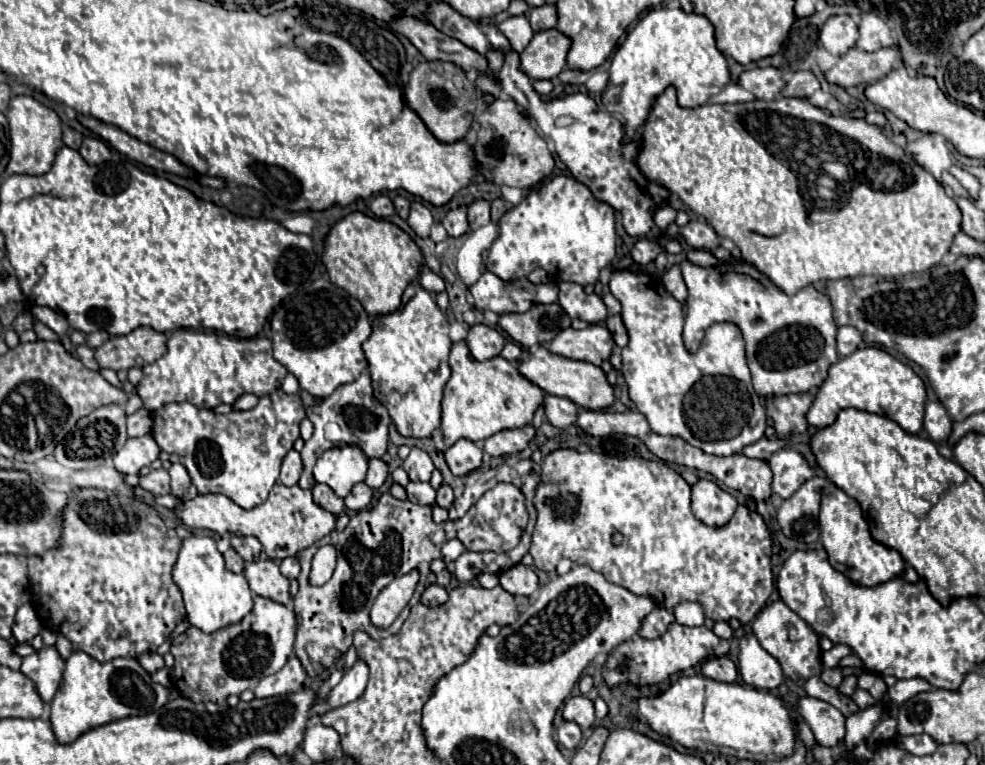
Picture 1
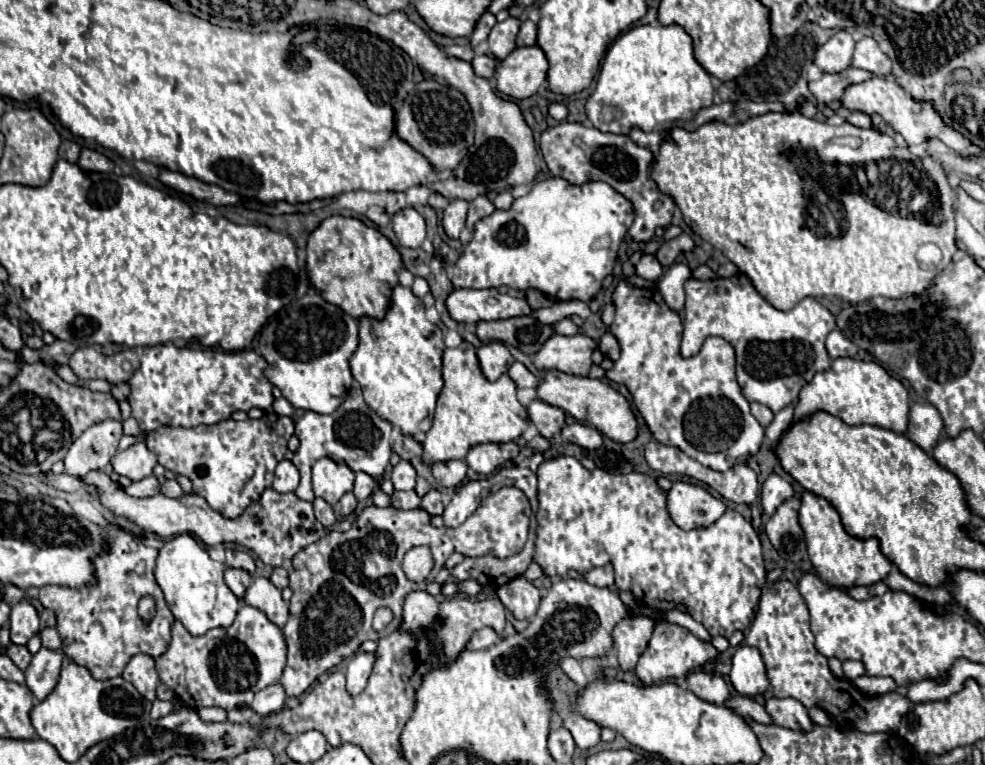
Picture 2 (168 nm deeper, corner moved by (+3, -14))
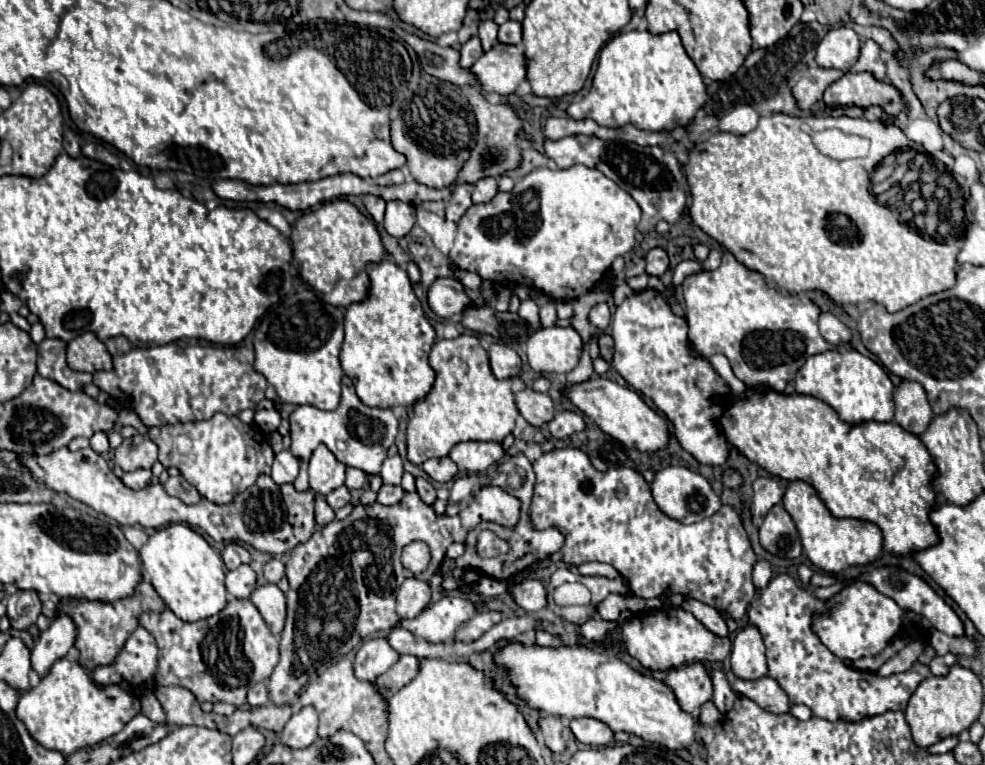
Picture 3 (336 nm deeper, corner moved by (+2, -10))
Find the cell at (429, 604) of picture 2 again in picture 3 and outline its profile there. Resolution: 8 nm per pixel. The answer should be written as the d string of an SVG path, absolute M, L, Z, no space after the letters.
M407 578L397 594L397 614L401 620L417 618L431 602L431 588L427 582Z

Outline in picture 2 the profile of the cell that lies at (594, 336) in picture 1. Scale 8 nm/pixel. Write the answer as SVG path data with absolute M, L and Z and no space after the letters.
M554 334L544 342L544 346L532 356L532 362L538 370L558 370L564 374L586 376L592 366L592 350L598 344L586 334L560 336Z

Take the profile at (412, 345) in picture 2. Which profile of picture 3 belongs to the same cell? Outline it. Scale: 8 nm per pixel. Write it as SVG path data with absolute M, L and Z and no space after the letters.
M383 260L381 264L369 264L367 272L371 278L367 300L351 304L345 314L341 366L353 380L357 396L367 406L409 408L425 400L435 384L435 370L429 366L435 330L425 318L423 306L401 266Z

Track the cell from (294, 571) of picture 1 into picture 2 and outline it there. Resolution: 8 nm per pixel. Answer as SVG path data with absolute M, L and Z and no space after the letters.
M274 568L272 570L272 576L270 576L270 582L276 586L276 588L286 588L288 586L288 572L284 568Z

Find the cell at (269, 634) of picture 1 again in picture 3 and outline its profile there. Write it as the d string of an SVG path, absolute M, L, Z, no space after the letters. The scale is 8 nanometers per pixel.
M231 598L225 610L213 618L205 618L201 622L183 622L169 608L161 614L143 612L139 616L139 624L155 638L159 648L159 664L155 672L155 684L159 686L181 686L195 694L199 702L229 702L237 708L247 702L247 690L257 682L265 682L273 668L279 664L279 640L271 634L267 622L259 614L259 610L249 600Z

